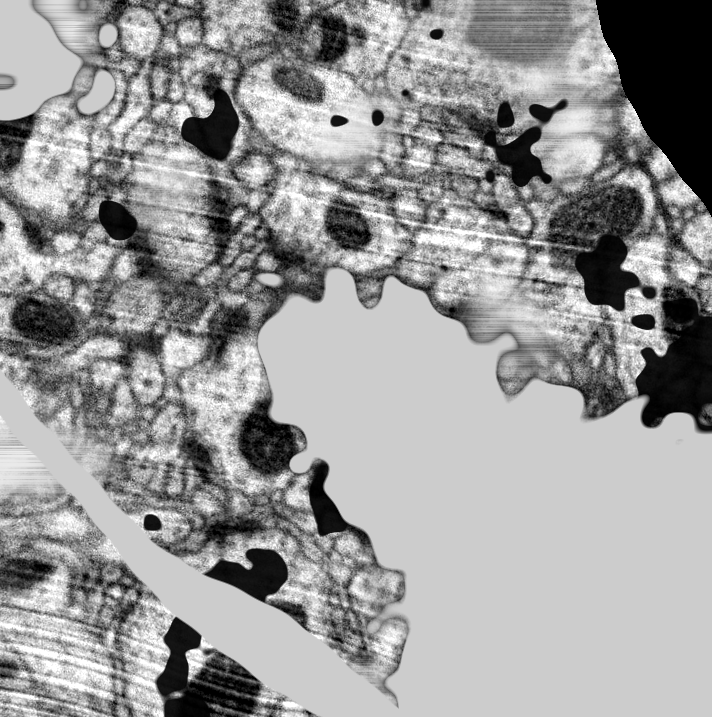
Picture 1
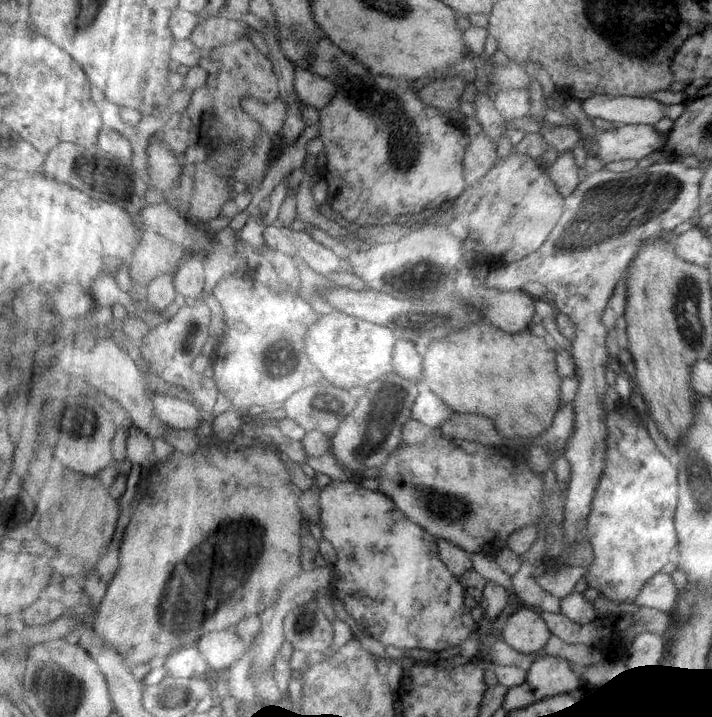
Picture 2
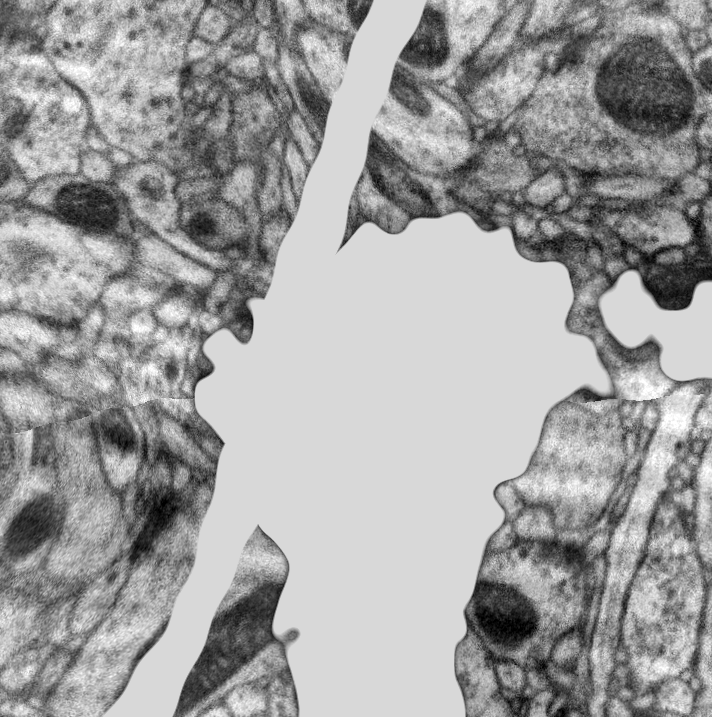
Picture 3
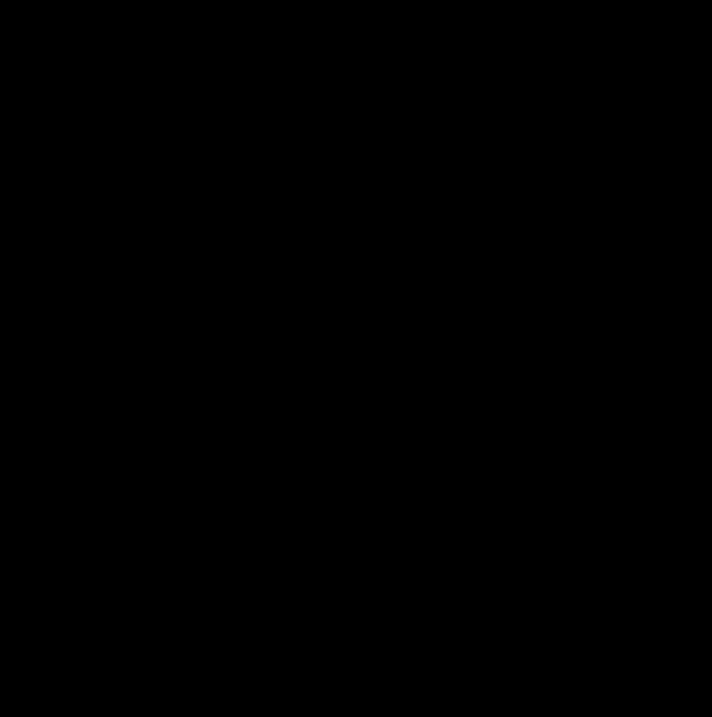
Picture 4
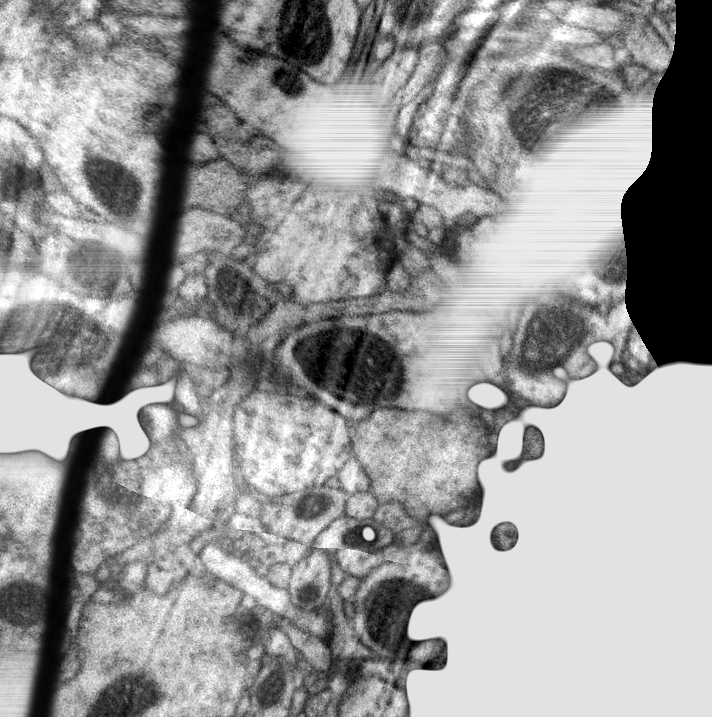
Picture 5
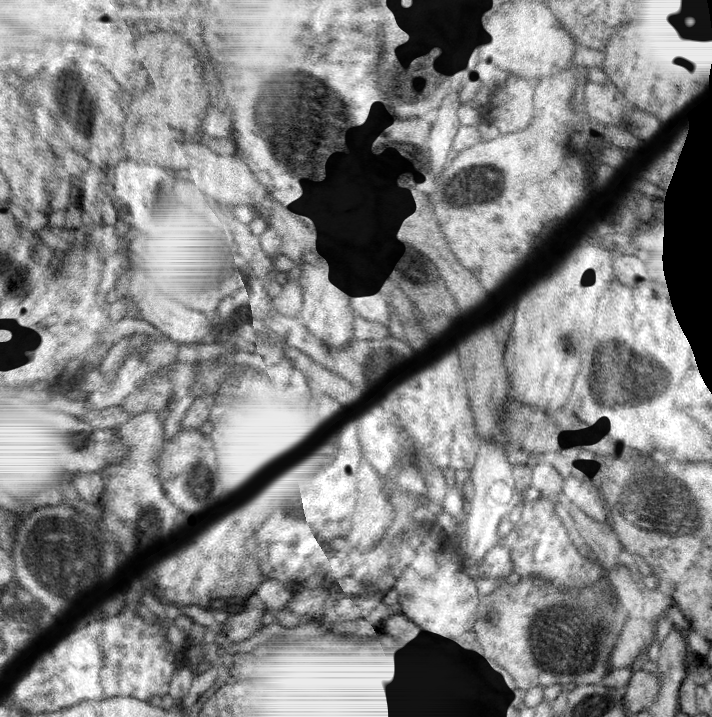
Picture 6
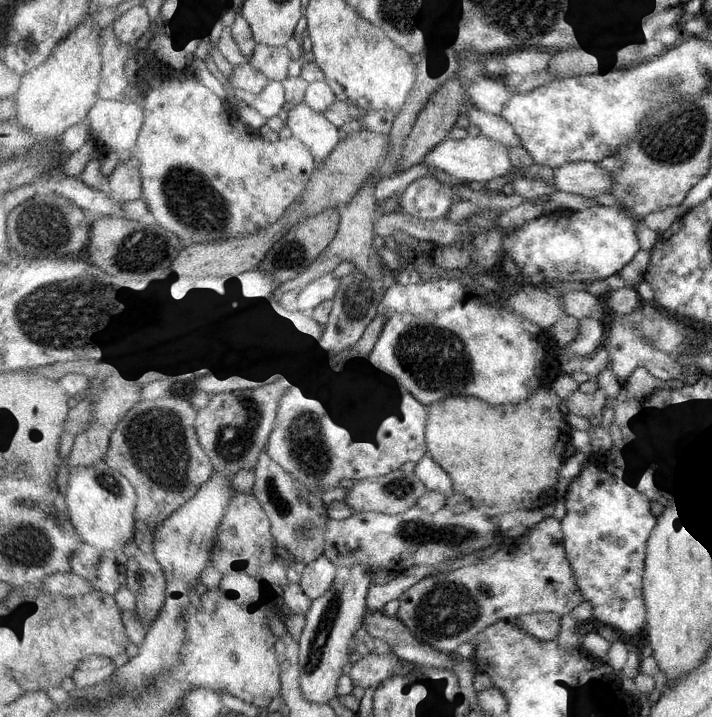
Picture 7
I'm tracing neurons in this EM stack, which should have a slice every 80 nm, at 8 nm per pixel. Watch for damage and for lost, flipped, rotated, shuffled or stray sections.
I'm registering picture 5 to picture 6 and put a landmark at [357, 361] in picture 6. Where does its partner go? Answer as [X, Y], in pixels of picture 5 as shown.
[229, 324]

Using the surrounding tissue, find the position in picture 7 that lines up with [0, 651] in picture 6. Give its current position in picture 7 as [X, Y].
[527, 685]

